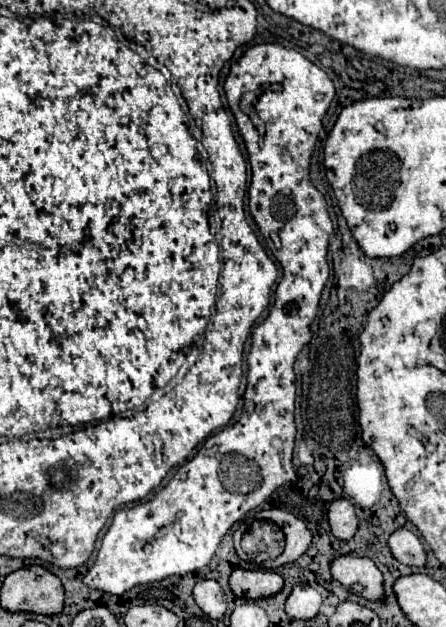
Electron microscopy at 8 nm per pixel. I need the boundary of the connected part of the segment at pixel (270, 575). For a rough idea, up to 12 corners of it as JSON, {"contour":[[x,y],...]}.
{"contour":[[236,568],[230,590],[250,600],[278,594],[282,576],[270,570]]}

